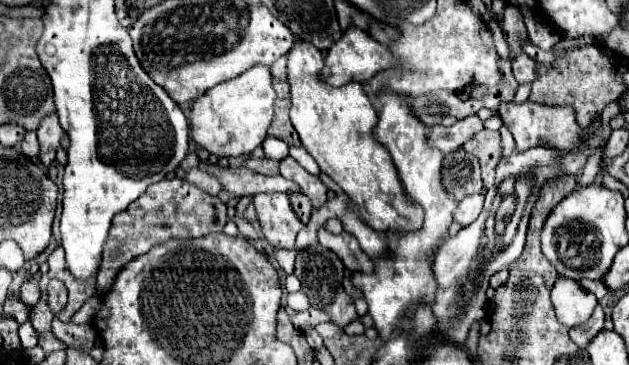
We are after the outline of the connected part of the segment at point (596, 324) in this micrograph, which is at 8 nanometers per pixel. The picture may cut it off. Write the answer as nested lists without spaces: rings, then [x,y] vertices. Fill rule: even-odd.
[[[599,305],[599,307],[593,311],[591,319],[589,319],[585,325],[575,327],[575,329],[569,331],[571,341],[577,343],[577,347],[587,349],[587,343],[591,343],[591,339],[593,339],[599,331],[603,331],[603,323],[605,323],[605,317],[603,317],[603,309],[601,309],[601,305]]]

